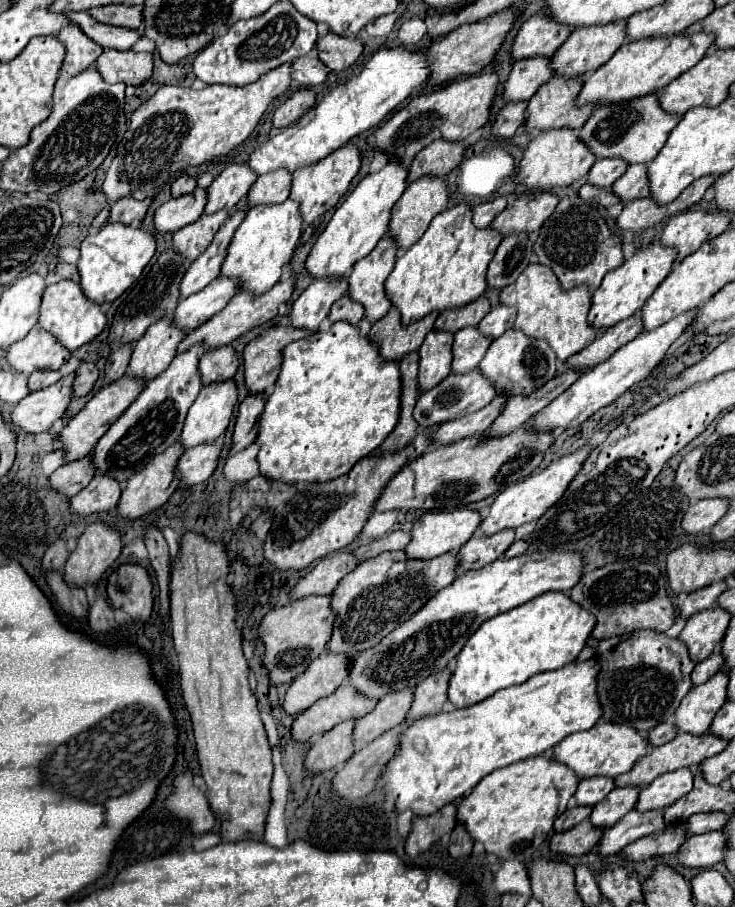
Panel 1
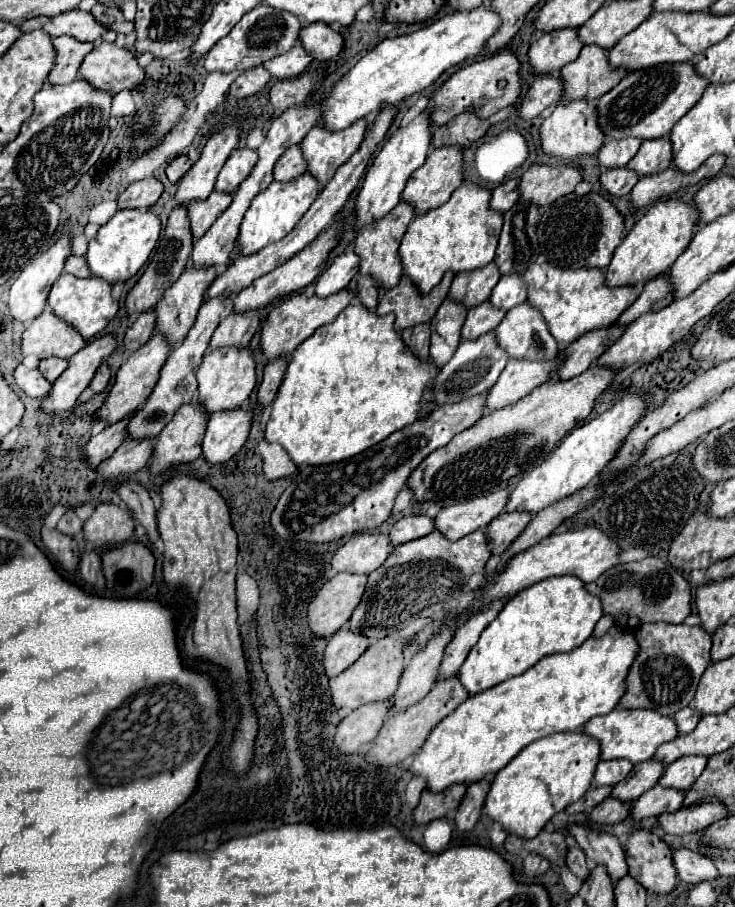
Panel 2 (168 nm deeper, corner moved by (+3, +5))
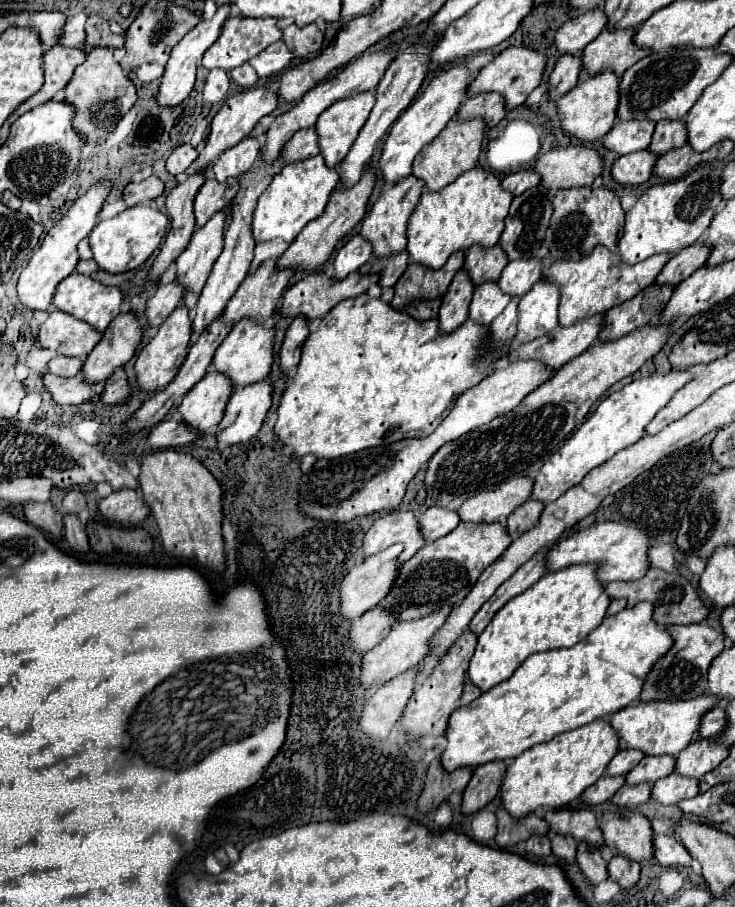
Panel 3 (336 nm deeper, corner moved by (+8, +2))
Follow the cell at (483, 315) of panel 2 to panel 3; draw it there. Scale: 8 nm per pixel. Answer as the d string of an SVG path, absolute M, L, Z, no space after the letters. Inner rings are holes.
M483 282L475 288L469 318L477 324L491 324L509 304L511 296L499 292L497 282Z

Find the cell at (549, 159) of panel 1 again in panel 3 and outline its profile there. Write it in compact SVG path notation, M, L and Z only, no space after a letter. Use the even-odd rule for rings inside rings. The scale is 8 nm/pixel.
M597 74L595 78L581 78L581 82L569 90L563 98L557 100L559 112L565 114L563 130L579 140L593 142L605 136L615 126L615 106L619 106L619 82L617 74Z

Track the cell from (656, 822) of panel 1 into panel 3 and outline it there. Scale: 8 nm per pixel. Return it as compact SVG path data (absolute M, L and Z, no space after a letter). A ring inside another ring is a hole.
M671 772L653 786L653 798L661 804L677 804L681 800L695 798L697 794L699 794L699 780L681 776L679 772Z

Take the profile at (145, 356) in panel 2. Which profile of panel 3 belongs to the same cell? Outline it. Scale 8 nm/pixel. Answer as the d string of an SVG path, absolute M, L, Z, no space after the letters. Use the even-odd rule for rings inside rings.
M179 306L159 328L157 336L151 338L151 342L141 350L137 362L135 362L135 372L137 372L137 384L141 390L157 390L167 386L175 374L179 372L179 366L187 358L187 346L191 338L191 316L189 316L187 306Z

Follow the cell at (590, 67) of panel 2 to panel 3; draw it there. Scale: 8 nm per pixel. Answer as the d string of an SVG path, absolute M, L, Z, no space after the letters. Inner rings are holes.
M637 28L633 30L603 30L587 48L583 50L583 70L593 76L605 70L623 74L629 66L649 56L647 48L633 42Z

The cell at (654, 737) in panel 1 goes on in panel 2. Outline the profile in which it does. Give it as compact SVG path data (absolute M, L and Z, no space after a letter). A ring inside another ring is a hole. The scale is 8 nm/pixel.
M686 707L686 709L680 709L672 719L674 719L674 723L676 723L676 727L678 727L680 733L690 733L696 727L700 715L694 709Z

